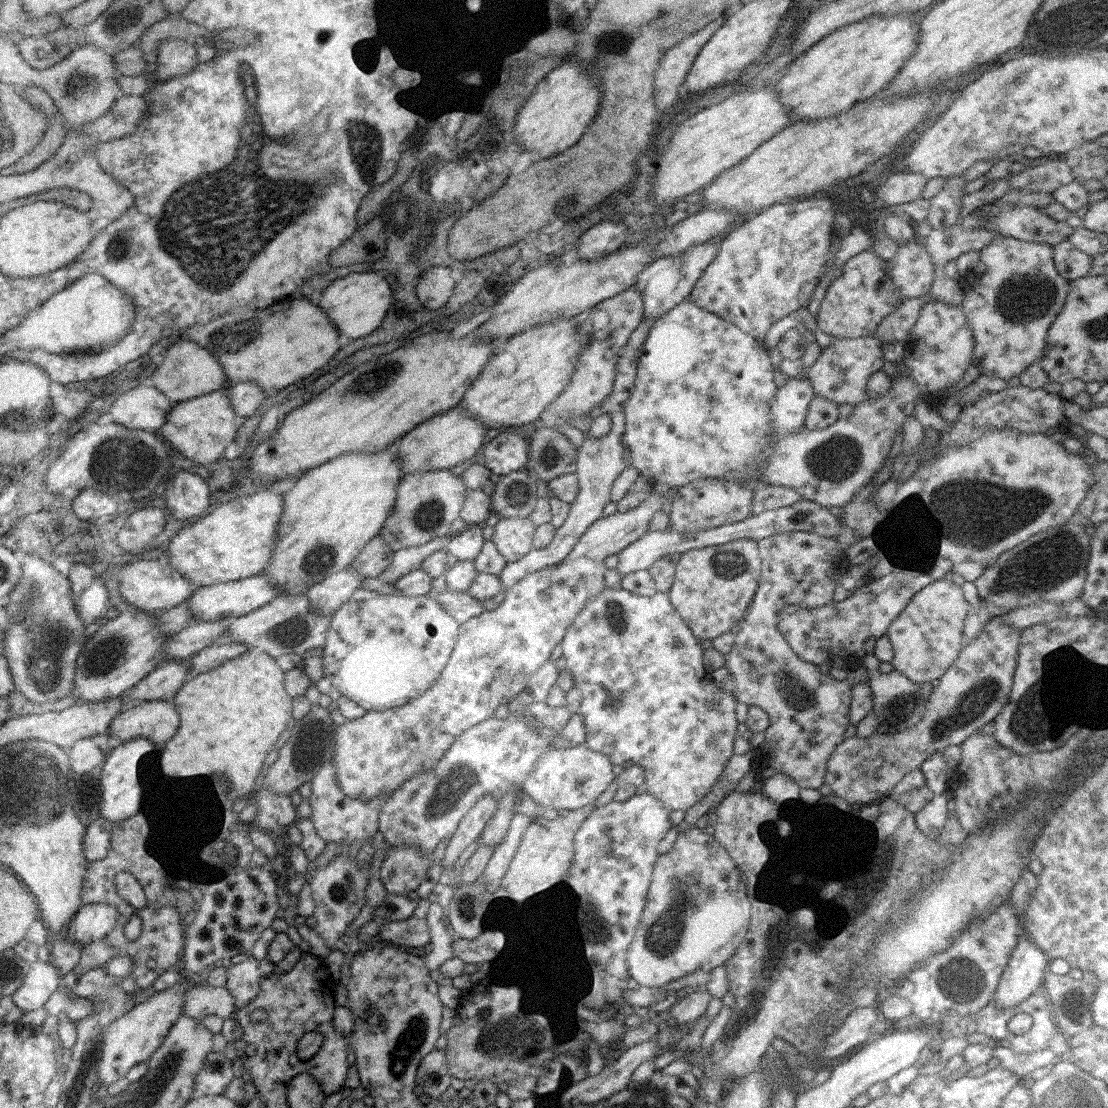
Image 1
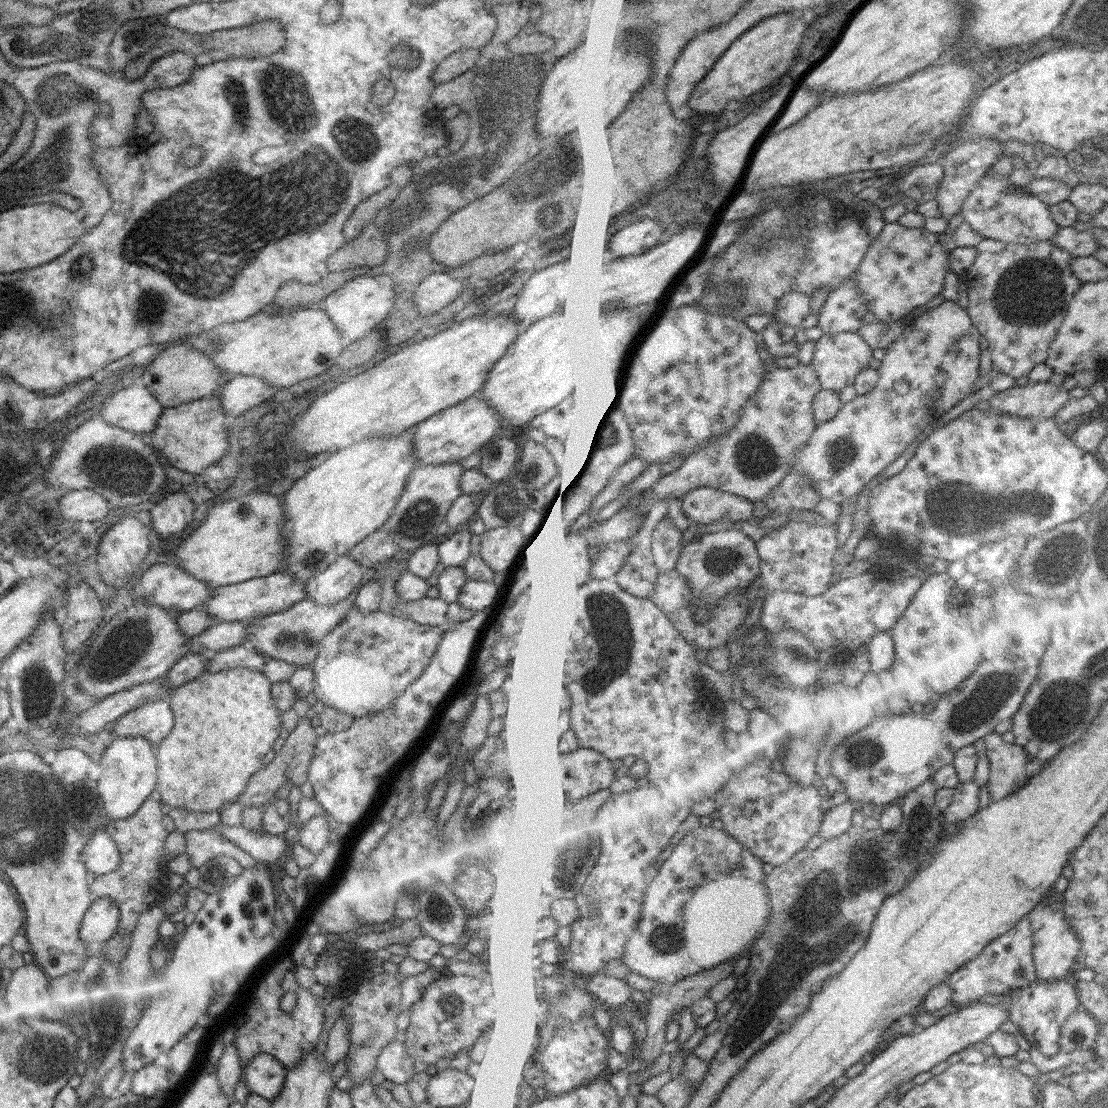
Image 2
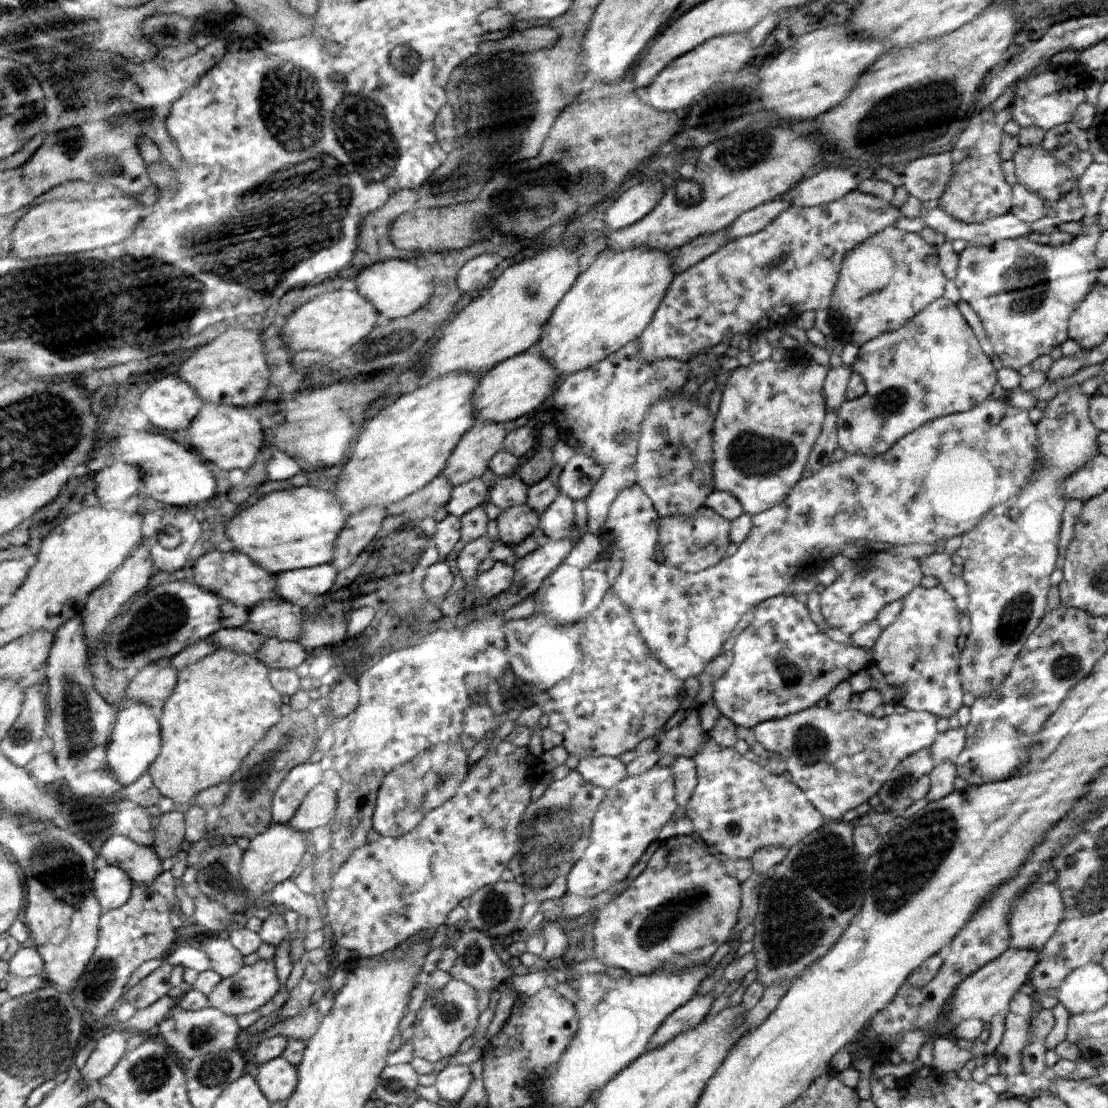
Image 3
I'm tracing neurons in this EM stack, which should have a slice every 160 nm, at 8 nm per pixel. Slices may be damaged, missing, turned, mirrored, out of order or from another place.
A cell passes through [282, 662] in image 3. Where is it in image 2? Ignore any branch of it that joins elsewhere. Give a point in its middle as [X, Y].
[241, 656]

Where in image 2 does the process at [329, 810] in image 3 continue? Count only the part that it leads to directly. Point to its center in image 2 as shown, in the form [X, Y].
[268, 850]

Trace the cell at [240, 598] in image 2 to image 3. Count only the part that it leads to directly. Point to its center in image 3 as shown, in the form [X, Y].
[302, 587]

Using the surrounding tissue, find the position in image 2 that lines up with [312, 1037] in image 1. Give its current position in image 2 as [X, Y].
[282, 1019]

